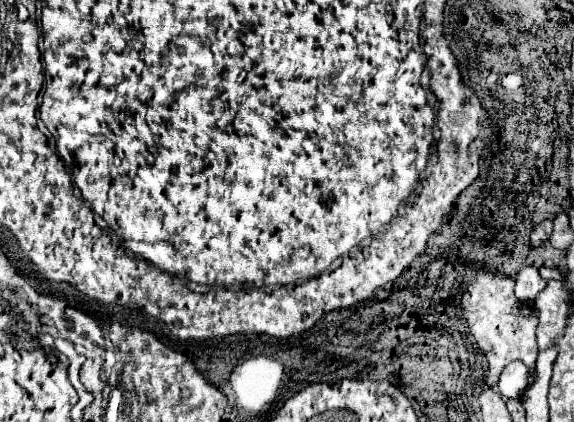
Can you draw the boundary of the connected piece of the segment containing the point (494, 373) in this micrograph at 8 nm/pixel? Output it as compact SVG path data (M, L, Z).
M477 272L477 276L467 284L459 306L463 310L463 320L471 328L471 334L479 350L485 354L489 362L485 386L495 386L501 370L513 360L521 360L527 368L535 366L537 352L539 352L537 342L535 342L537 310L533 302L523 302L513 294L511 276L493 274L493 272Z

